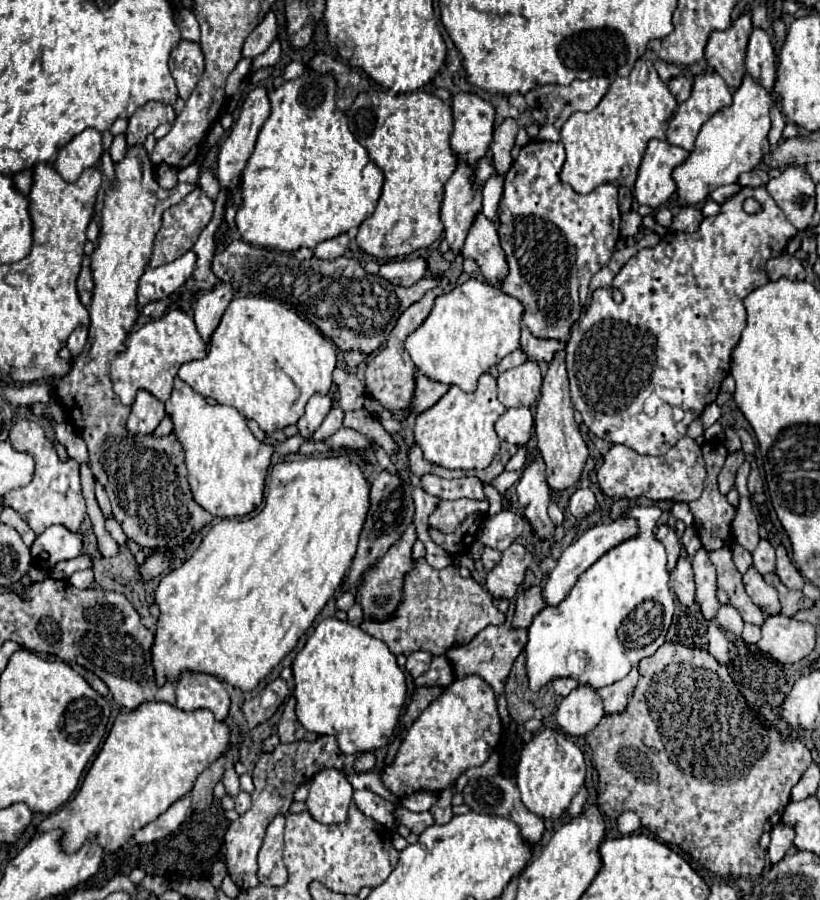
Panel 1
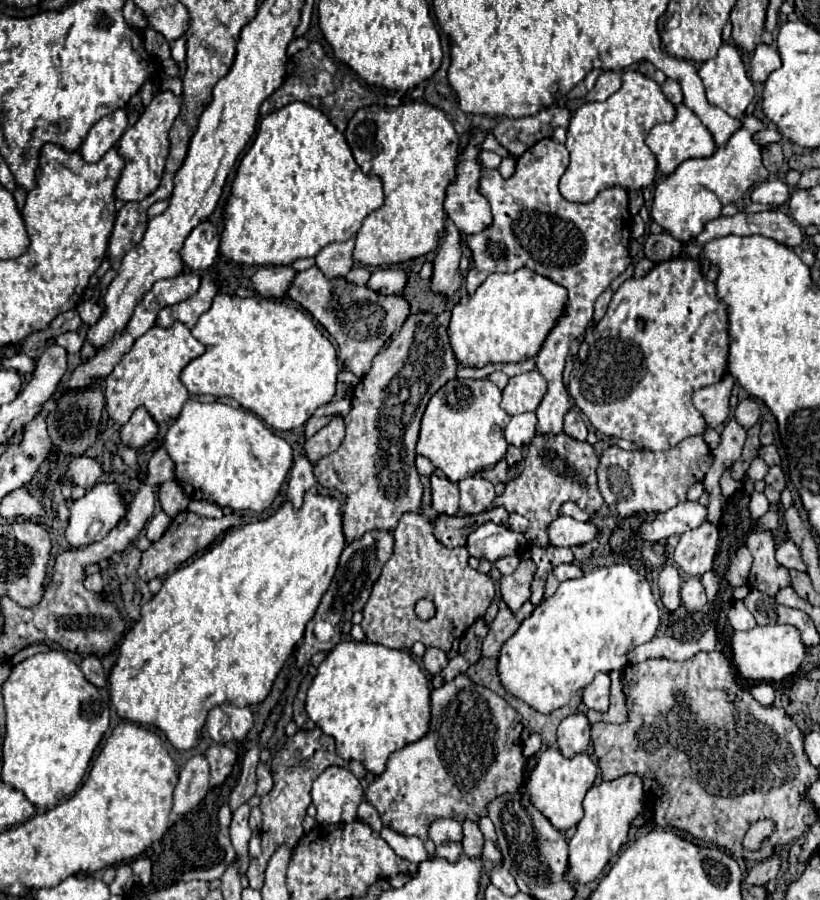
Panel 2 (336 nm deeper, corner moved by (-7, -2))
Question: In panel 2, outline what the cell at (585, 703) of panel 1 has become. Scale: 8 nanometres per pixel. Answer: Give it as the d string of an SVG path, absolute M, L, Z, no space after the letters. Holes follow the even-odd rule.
M584 713L570 715L558 725L558 749L564 757L584 753L588 745L590 745L590 725Z

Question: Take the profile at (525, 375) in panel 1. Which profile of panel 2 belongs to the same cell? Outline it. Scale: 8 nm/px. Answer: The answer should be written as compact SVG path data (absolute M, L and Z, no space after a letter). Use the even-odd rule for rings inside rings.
M538 369L526 371L508 379L508 385L502 391L500 407L508 415L518 415L526 411L536 411L542 397L546 395L546 379Z

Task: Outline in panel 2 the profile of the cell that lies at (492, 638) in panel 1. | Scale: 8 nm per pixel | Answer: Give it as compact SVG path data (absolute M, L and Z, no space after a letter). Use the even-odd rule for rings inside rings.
M530 545L530 559L536 563L536 575L534 575L534 583L532 583L532 597L530 601L534 605L538 605L544 597L544 585L546 585L546 577L548 573L562 563L570 563L574 559L572 551L568 547L556 547L556 545L548 545L548 547L540 547L540 545Z

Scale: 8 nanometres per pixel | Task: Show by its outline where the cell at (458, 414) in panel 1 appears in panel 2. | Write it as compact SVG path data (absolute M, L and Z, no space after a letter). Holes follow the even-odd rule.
M452 379L444 387L440 387L422 417L420 439L416 445L416 453L428 457L450 481L466 479L468 475L476 475L482 469L494 467L500 459L504 459L508 443L504 439L504 427L508 425L510 415L500 409L500 389L488 379Z

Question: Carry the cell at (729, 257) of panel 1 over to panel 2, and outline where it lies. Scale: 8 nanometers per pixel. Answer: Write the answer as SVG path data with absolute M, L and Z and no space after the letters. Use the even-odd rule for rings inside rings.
M676 257L658 263L646 277L630 279L620 285L602 321L584 335L568 391L600 433L628 439L646 451L664 451L686 437L706 431L702 413L692 405L692 393L700 387L718 383L726 375L726 365L726 307L718 301L714 283L708 283L700 273L698 261Z

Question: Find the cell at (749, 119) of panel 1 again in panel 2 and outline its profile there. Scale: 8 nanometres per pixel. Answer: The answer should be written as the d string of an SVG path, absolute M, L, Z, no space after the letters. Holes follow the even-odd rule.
M754 115L744 119L744 127L736 131L724 149L716 149L708 159L688 159L672 175L658 183L650 215L652 219L674 239L686 243L700 235L704 225L716 217L724 205L738 201L748 189L768 179L768 171L762 165L762 147L752 141L752 133L764 129L762 121Z

